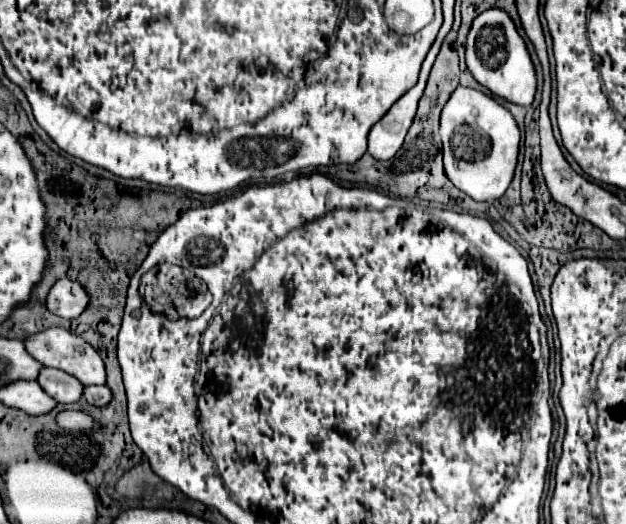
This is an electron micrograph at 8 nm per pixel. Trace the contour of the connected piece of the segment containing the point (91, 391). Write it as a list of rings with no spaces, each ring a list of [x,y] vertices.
[[[90,385],[90,387],[84,387],[84,399],[92,405],[102,407],[102,405],[110,403],[112,391],[106,385]]]

